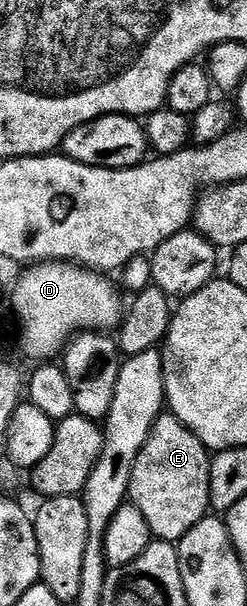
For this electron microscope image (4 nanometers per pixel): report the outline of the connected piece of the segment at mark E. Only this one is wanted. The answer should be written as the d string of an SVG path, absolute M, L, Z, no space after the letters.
M171 411L161 413L142 451L138 451L138 459L134 459L134 471L130 475L128 484L131 504L136 505L138 511L142 511L153 538L173 543L179 542L180 538L190 531L190 527L197 525L206 516L210 509L211 466L212 457L209 449Z

